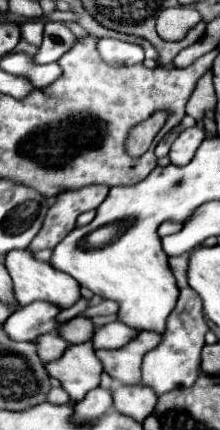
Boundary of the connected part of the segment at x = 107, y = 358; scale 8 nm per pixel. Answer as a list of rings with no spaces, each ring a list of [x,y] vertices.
[[[142,331],[130,343],[114,351],[96,351],[96,357],[102,361],[104,371],[120,381],[122,385],[138,385],[140,383],[140,363],[142,357],[158,347],[162,337],[152,331]]]

